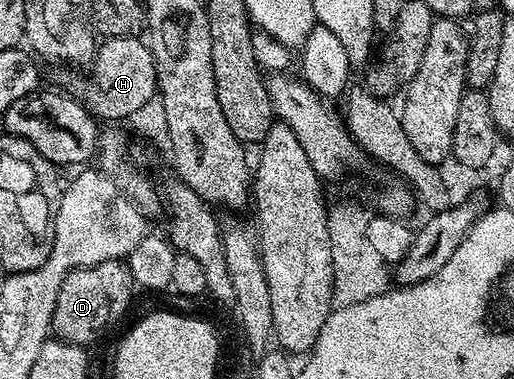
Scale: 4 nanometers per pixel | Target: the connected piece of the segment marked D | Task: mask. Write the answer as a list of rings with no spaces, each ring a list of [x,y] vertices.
[[[123,260],[107,261],[91,265],[85,269],[70,269],[66,279],[62,279],[62,291],[58,291],[58,303],[54,307],[52,316],[51,332],[59,340],[69,341],[71,345],[91,346],[91,341],[107,327],[111,321],[116,321],[128,309],[128,304],[132,301],[132,289],[134,282],[127,264]]]

